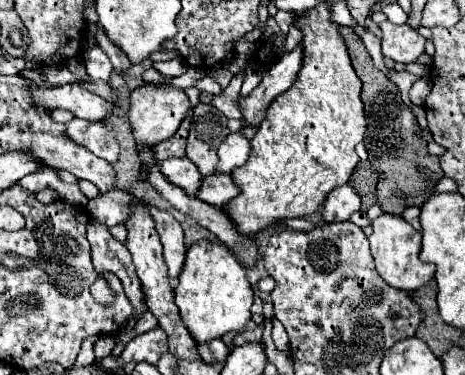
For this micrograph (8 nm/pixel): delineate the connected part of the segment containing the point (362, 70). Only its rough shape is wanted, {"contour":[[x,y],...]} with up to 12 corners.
{"contour":[[351,27],[377,203],[401,215],[443,177],[397,85]]}

